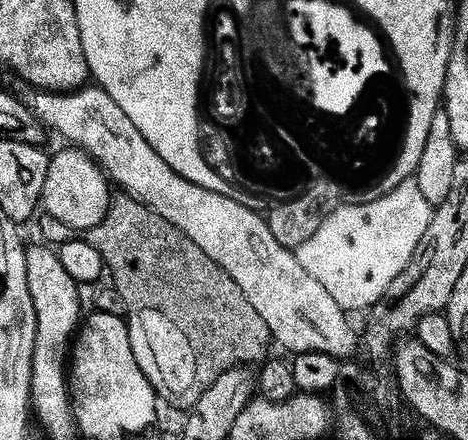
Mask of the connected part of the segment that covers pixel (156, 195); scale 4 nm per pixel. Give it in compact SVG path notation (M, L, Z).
M86 85L78 87L76 91L33 89L28 93L30 95L25 95L23 100L33 111L38 123L50 132L58 131L66 139L66 144L85 151L114 184L117 182L125 190L122 192L128 198L136 199L144 207L150 207L159 217L175 225L175 229L184 231L187 237L191 237L191 241L195 241L195 245L199 245L199 249L203 249L203 253L207 253L207 257L211 257L211 261L218 263L229 274L231 281L235 281L235 285L243 289L243 297L251 301L255 313L263 317L276 346L278 343L279 346L286 347L289 353L327 353L339 361L348 360L353 355L351 353L356 349L357 343L359 347L358 332L347 327L345 312L341 310L335 297L331 297L331 293L327 293L327 289L323 289L323 285L319 285L319 281L315 281L315 277L311 277L311 273L307 273L307 269L299 265L296 254L275 241L268 218L262 212L247 209L247 205L243 205L240 199L203 189L203 185L195 185L195 181L187 181L187 177L175 173L175 169L171 169L171 165L167 165L167 161L163 161L163 157L159 157L159 153L151 149L147 137L143 137L143 133L135 129L131 117L127 117L127 113L123 113L123 109L119 109L119 105L115 105L115 101L111 101L111 97L101 87Z

